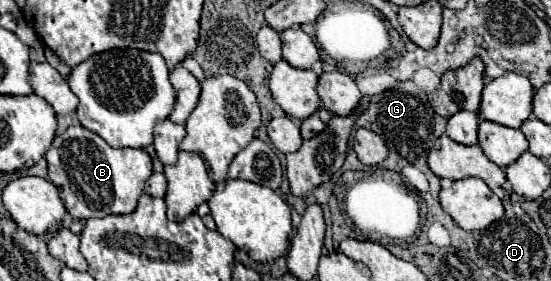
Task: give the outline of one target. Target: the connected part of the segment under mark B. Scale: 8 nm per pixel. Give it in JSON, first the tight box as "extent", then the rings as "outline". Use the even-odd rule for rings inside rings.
{"extent":[45,125,151,219],"outline":[[[81,125],[57,135],[45,159],[49,165],[49,181],[59,189],[59,197],[73,219],[133,213],[151,177],[151,157],[145,149],[113,149],[99,135]]]}

